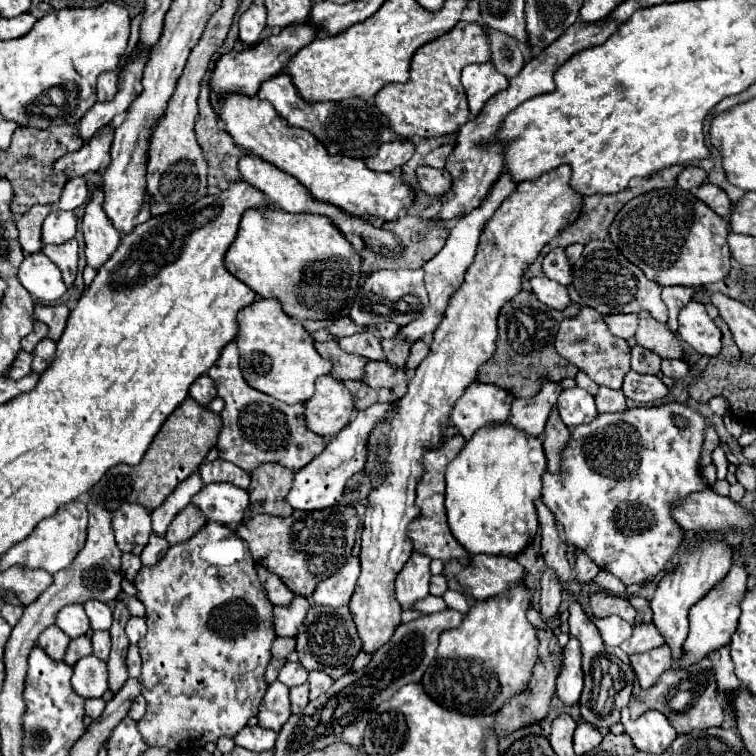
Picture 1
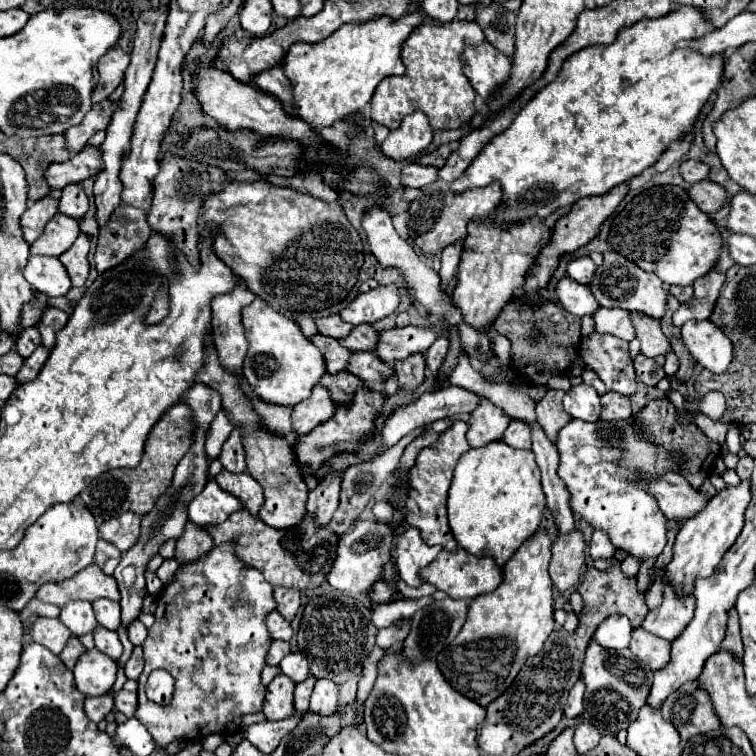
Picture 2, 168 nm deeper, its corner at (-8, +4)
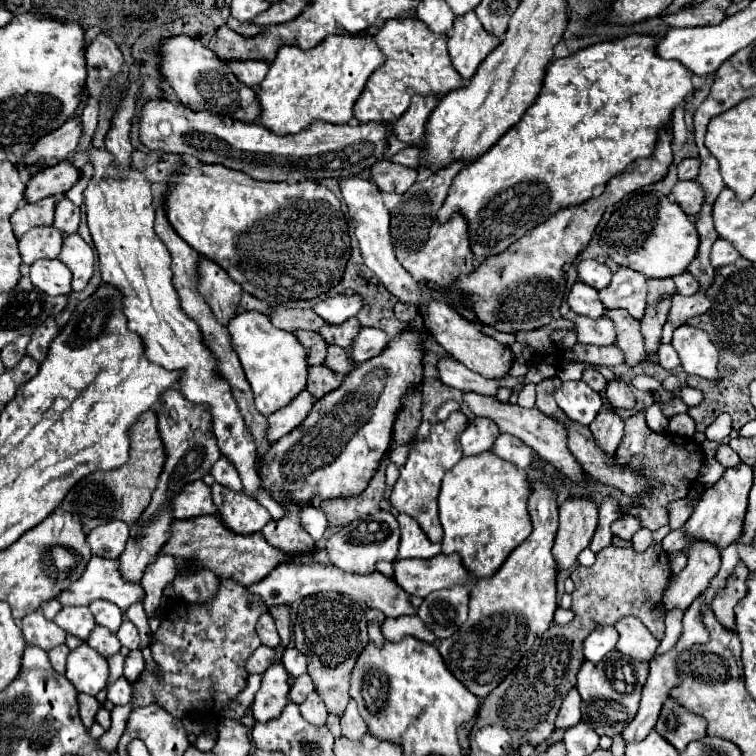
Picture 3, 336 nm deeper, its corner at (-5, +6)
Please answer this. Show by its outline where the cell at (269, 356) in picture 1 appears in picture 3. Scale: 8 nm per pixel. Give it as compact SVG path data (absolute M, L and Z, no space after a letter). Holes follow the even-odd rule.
M241 310L229 324L231 344L237 352L245 376L255 394L255 406L261 414L269 416L281 408L285 408L299 392L305 390L307 384L307 350L301 346L293 332L285 332L273 326L273 322L261 314L251 310Z

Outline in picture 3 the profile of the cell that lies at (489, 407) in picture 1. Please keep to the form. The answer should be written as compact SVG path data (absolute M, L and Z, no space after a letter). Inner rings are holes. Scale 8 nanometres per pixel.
M471 420L461 434L461 446L467 456L445 474L439 492L439 520L445 530L441 542L443 554L461 554L465 568L477 578L497 572L513 548L531 534L531 518L527 510L531 488L527 470L517 470L517 466L501 460L491 450L497 436L499 428L493 420Z

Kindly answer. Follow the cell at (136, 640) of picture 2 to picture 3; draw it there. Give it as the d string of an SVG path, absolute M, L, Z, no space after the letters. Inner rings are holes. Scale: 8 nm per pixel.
M125 620L125 622L121 624L121 628L117 630L117 638L119 638L121 644L127 646L129 650L139 648L139 644L141 644L141 640L139 640L139 632L137 632L135 624L129 622L129 620Z

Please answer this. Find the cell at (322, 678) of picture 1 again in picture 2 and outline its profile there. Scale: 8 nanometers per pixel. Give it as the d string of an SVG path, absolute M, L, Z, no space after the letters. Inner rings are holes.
M318 680L314 686L314 692L310 696L310 712L330 716L336 710L336 698L338 698L338 686L330 680Z

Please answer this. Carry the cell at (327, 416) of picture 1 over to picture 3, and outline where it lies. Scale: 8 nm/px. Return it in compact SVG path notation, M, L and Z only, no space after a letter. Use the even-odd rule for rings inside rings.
M303 390L289 406L273 412L267 416L269 420L269 430L267 430L267 436L271 442L277 442L281 436L289 434L293 428L297 428L305 418L307 414L311 412L313 404L317 400L311 396L309 390Z

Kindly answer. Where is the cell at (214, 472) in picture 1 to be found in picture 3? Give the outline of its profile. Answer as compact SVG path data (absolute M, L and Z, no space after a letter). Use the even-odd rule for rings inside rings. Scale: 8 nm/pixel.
M217 482L211 486L211 490L221 520L233 532L237 534L261 532L265 522L271 520L271 514L257 500L253 500L253 496L247 496L243 492L233 492Z

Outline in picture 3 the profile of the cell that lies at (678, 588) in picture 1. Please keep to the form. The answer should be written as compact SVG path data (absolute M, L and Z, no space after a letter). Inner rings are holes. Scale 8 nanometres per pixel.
M743 464L743 466L737 466L737 468L727 468L723 478L709 486L703 494L701 494L701 500L697 502L691 518L683 524L683 532L685 532L685 538L687 542L697 542L697 540L703 540L703 542L709 542L717 548L727 548L733 540L737 540L741 536L741 530L743 530L743 518L745 518L745 512L747 512L747 496L749 496L749 490L751 490L751 484L753 484L753 472L751 472L751 466Z

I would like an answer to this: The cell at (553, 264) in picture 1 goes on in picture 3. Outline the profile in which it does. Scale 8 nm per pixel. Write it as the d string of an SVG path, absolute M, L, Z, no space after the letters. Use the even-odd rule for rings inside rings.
M581 260L577 264L577 274L585 284L593 286L595 290L605 288L611 278L611 270L605 264L599 264L597 260Z

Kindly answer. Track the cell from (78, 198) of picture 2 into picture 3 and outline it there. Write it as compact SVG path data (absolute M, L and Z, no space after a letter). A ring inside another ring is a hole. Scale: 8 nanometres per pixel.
M67 196L61 198L57 208L55 208L53 226L59 228L63 234L73 234L73 232L77 232L79 220L81 220L81 208L75 206Z

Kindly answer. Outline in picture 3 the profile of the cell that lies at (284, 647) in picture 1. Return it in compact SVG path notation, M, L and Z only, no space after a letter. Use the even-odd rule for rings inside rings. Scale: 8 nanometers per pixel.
M261 646L259 650L255 650L247 662L247 670L249 674L263 674L271 664L277 662L277 650L269 648L269 646Z

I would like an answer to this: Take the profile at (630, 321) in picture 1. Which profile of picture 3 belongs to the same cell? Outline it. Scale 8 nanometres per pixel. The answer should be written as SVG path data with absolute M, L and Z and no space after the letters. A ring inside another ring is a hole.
M607 314L599 316L599 318L577 316L575 332L577 332L577 342L581 342L581 344L609 346L609 344L615 344L615 340L617 340L615 324Z

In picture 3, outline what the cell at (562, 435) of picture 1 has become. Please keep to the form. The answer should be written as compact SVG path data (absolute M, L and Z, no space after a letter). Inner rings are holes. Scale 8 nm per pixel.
M555 376L555 378L547 378L543 382L537 384L537 408L547 414L547 416L553 416L559 406L555 402L555 390L561 388L561 380Z

